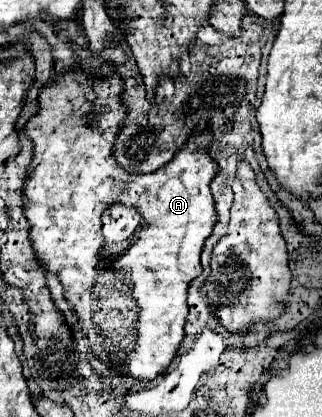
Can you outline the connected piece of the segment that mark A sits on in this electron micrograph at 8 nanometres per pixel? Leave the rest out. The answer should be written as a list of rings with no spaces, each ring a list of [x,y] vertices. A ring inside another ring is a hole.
[[[102,65],[96,71],[78,69],[54,75],[52,83],[40,89],[38,101],[40,111],[26,125],[26,135],[34,143],[34,165],[24,187],[32,247],[42,259],[44,273],[60,277],[64,297],[74,307],[80,327],[88,335],[98,359],[110,363],[114,369],[126,369],[136,380],[150,381],[170,365],[184,339],[188,315],[186,291],[192,279],[202,273],[202,245],[218,221],[210,193],[210,183],[220,173],[218,163],[208,155],[212,133],[204,131],[190,137],[176,157],[158,171],[134,175],[112,161],[112,145],[124,125],[128,107],[124,103],[124,81],[110,65]],[[114,201],[136,205],[146,223],[140,227],[138,239],[126,249],[124,257],[110,261],[100,257],[104,243],[100,217]]]

